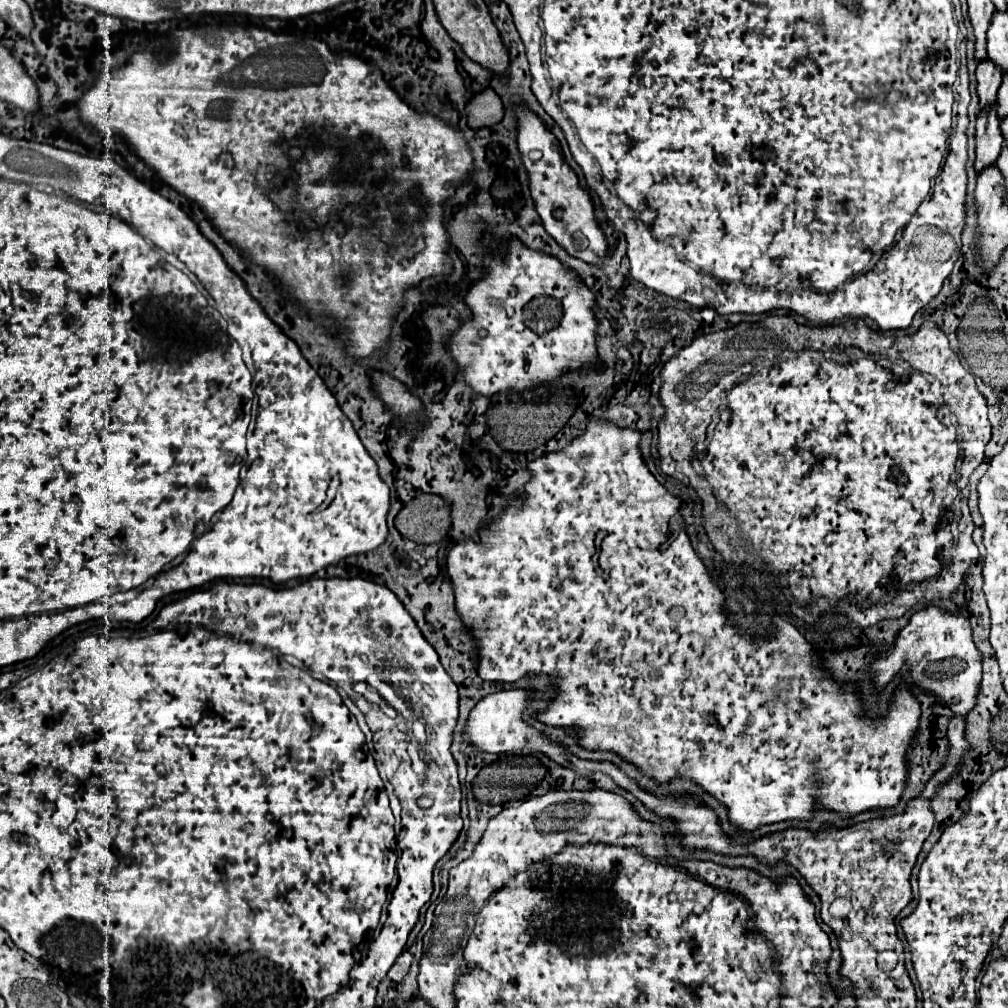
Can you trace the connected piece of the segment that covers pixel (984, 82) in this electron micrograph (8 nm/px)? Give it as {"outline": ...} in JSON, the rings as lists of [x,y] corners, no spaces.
{"outline":[[[980,61],[976,69],[978,79],[978,95],[980,95],[980,107],[988,107],[996,101],[998,87],[1002,83],[1002,73],[998,65],[992,65],[992,61]]]}

